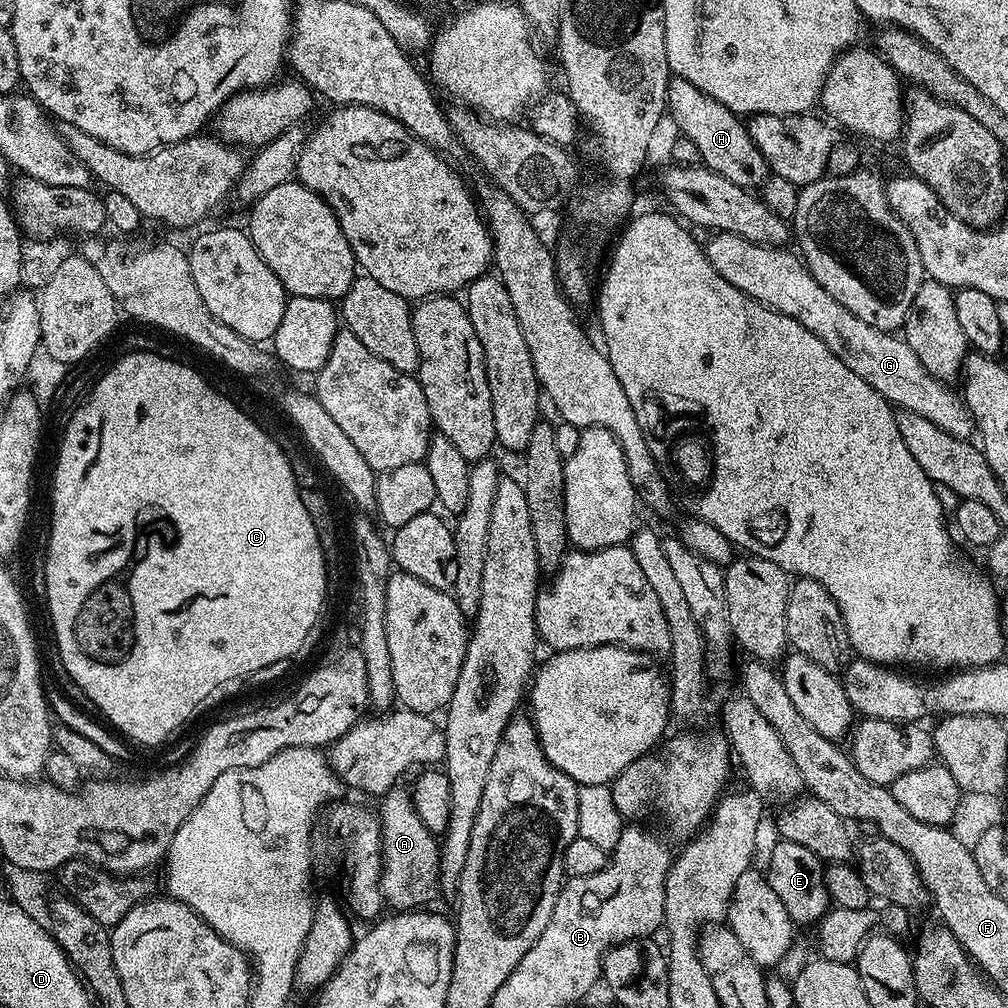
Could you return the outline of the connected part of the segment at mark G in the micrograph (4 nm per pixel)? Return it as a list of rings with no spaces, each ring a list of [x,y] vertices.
[[[717,232],[711,238],[713,240],[706,244],[708,257],[714,270],[718,270],[718,274],[722,278],[726,278],[726,282],[738,286],[738,290],[742,290],[742,294],[746,294],[751,300],[756,300],[764,307],[773,308],[775,312],[781,312],[802,322],[802,326],[806,326],[806,330],[810,330],[810,334],[822,338],[822,342],[826,342],[826,346],[830,346],[830,350],[834,350],[836,357],[846,366],[850,366],[850,370],[854,370],[854,374],[858,374],[858,378],[862,378],[862,382],[866,382],[883,400],[887,400],[897,409],[922,414],[924,418],[930,418],[930,422],[934,422],[936,426],[946,430],[946,434],[959,440],[968,440],[971,437],[971,432],[973,435],[974,421],[970,410],[964,405],[963,399],[957,393],[955,396],[948,389],[951,387],[945,381],[934,378],[934,374],[930,374],[930,370],[926,370],[926,366],[922,366],[922,362],[918,362],[918,354],[914,354],[914,350],[910,350],[910,346],[899,335],[878,330],[878,326],[870,326],[870,322],[862,322],[862,318],[850,314],[850,310],[846,310],[846,306],[842,306],[842,302],[835,300],[813,278],[803,259],[795,251],[787,252],[789,249],[784,246],[755,244],[738,234],[729,232]]]

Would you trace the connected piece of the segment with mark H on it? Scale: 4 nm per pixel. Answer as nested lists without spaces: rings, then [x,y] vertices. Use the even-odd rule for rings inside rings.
[[[673,75],[668,81],[666,112],[670,120],[672,116],[673,122],[676,123],[675,131],[690,138],[690,142],[698,146],[700,164],[703,167],[709,168],[714,174],[722,174],[726,182],[734,182],[734,186],[749,190],[759,189],[768,179],[768,163],[762,158],[758,146],[754,146],[747,125],[737,113],[722,106],[722,102],[702,94],[702,90],[698,90],[690,82]]]

